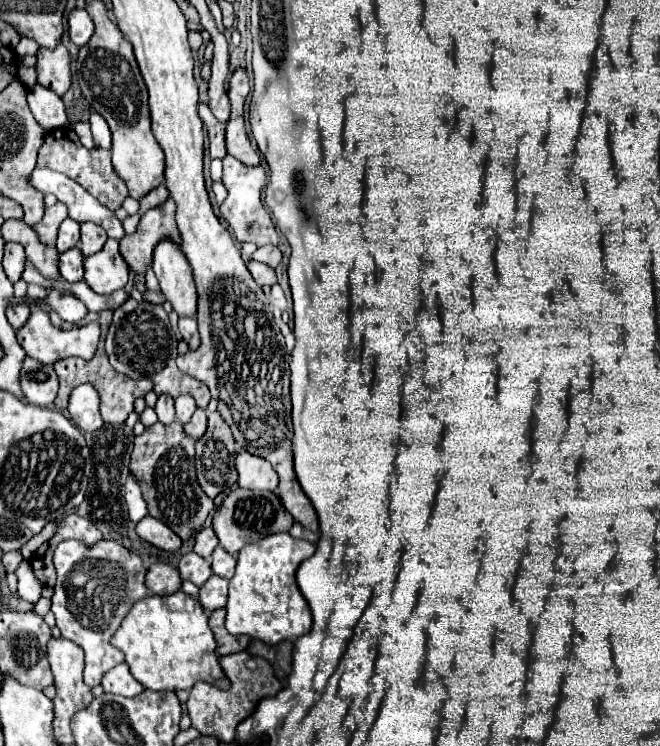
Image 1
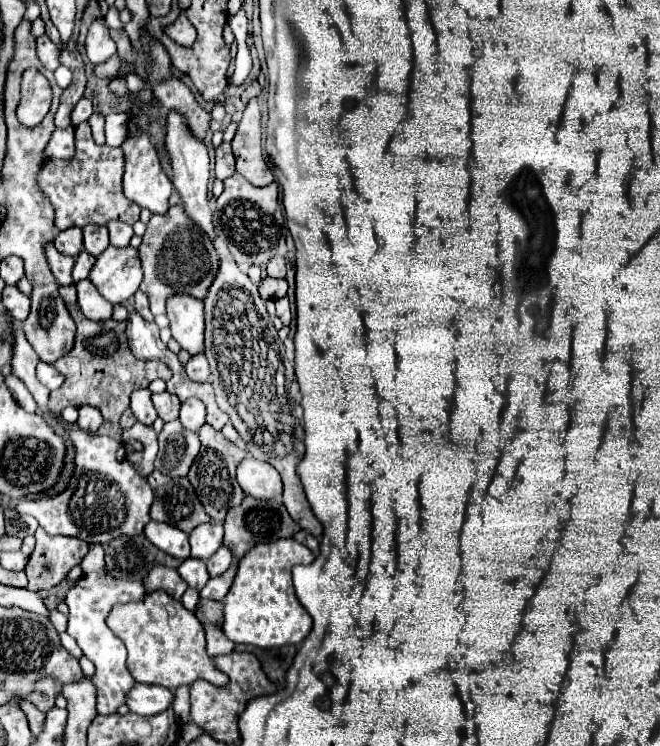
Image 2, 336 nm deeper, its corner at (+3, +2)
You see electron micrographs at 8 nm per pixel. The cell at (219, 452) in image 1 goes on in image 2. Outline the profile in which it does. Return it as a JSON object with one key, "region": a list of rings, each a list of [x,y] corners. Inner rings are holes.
{"region":[[[207,423],[199,429],[199,439],[201,439],[201,451],[199,451],[197,459],[193,461],[187,477],[189,477],[191,485],[195,487],[195,493],[197,493],[199,501],[203,503],[207,515],[213,521],[223,521],[225,513],[233,505],[239,505],[243,499],[243,489],[239,487],[239,483],[235,479],[235,467],[245,457],[245,451],[239,445],[227,441],[219,431],[215,431]]]}

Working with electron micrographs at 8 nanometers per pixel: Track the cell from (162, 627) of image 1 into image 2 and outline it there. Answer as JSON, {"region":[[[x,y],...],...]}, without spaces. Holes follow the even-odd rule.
{"region":[[[163,591],[147,593],[143,601],[119,603],[107,617],[109,629],[127,647],[127,669],[137,683],[161,685],[177,689],[191,685],[197,679],[205,679],[217,687],[229,683],[229,677],[217,671],[213,659],[205,653],[205,631],[193,611],[187,611],[181,601],[169,597]]]}

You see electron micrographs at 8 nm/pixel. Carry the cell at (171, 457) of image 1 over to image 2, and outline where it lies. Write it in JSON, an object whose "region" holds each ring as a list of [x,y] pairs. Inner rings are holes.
{"region":[[[153,471],[147,481],[155,491],[155,501],[151,505],[153,521],[175,525],[185,533],[191,533],[193,527],[209,521],[209,515],[199,503],[187,477],[167,477]]]}

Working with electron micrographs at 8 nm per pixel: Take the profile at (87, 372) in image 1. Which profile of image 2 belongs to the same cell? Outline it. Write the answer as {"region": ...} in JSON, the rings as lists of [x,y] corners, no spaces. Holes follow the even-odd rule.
{"region":[[[74,285],[59,287],[59,293],[77,325],[77,337],[75,337],[75,347],[67,355],[63,355],[61,359],[55,361],[55,367],[65,375],[65,383],[61,385],[61,389],[57,389],[49,395],[49,411],[59,413],[61,409],[65,409],[69,405],[73,405],[73,407],[93,405],[103,413],[105,421],[117,423],[121,413],[129,407],[129,395],[135,389],[149,387],[149,383],[155,379],[169,381],[171,371],[161,361],[139,361],[133,357],[133,353],[129,351],[129,345],[127,345],[127,337],[125,337],[125,321],[115,321],[115,319],[91,321],[91,319],[87,319],[75,305],[76,288]]]}

